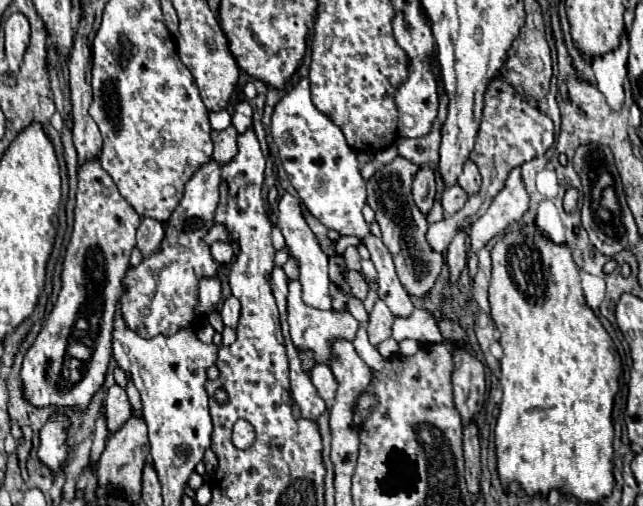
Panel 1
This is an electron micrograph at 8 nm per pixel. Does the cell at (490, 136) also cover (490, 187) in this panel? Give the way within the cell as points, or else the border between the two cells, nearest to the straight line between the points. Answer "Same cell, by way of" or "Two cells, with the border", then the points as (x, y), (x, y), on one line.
Same cell, by way of (492, 170), (493, 187)

